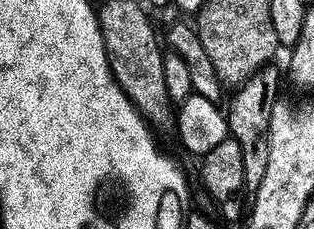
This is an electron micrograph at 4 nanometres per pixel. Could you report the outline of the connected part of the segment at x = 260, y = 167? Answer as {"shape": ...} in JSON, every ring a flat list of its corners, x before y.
{"shape":[[274,64,266,65,258,71,253,80,240,91,234,92,233,102,227,106,229,136,243,151,243,171,245,172,245,188,255,191,263,183,263,175,267,175,267,163,271,163,271,119,275,107,282,100,280,77,274,73]]}

